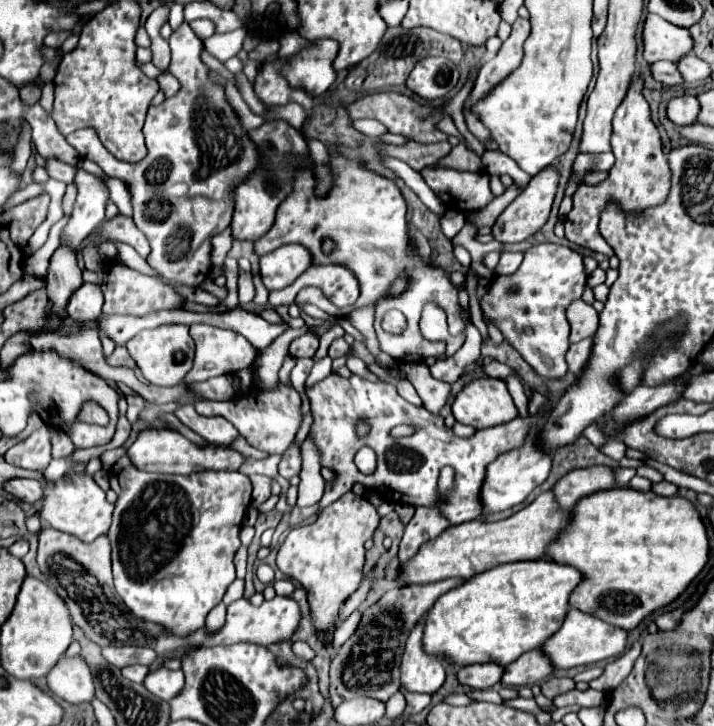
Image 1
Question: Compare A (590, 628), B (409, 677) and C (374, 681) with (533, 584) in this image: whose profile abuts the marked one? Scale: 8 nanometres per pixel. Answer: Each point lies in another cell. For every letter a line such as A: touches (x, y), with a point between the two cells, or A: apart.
A: touches (558, 630)
B: touches (424, 646)
C: touches (442, 594)

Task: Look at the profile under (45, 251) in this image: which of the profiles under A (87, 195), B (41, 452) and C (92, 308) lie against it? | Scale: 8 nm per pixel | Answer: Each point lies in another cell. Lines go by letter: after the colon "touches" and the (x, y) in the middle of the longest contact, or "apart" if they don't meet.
A: touches (63, 229)
B: apart
C: apart

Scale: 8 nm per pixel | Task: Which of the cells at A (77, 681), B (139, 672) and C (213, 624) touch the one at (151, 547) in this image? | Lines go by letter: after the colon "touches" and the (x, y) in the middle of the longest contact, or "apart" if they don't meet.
A: apart
B: apart
C: touches (210, 610)

